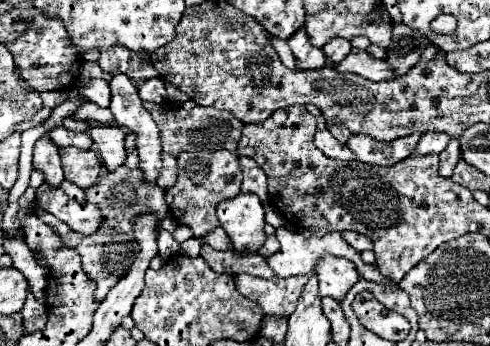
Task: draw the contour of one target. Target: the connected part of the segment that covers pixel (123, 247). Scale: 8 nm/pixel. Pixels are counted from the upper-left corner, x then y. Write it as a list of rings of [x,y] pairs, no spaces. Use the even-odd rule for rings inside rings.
[[[119,166],[117,170],[109,172],[95,186],[87,188],[84,192],[86,201],[97,204],[97,208],[103,214],[101,226],[97,228],[95,234],[89,234],[89,236],[77,234],[63,222],[59,222],[57,218],[51,220],[49,226],[57,232],[57,236],[63,240],[65,246],[71,246],[73,250],[77,250],[77,254],[81,256],[85,274],[97,286],[95,300],[101,302],[105,298],[105,294],[127,274],[129,266],[133,264],[133,260],[137,256],[137,240],[133,238],[133,228],[135,228],[137,216],[151,210],[159,220],[165,220],[165,216],[167,216],[167,206],[165,206],[165,198],[163,198],[165,192],[157,184],[145,182],[139,168],[131,170],[127,166]]]

